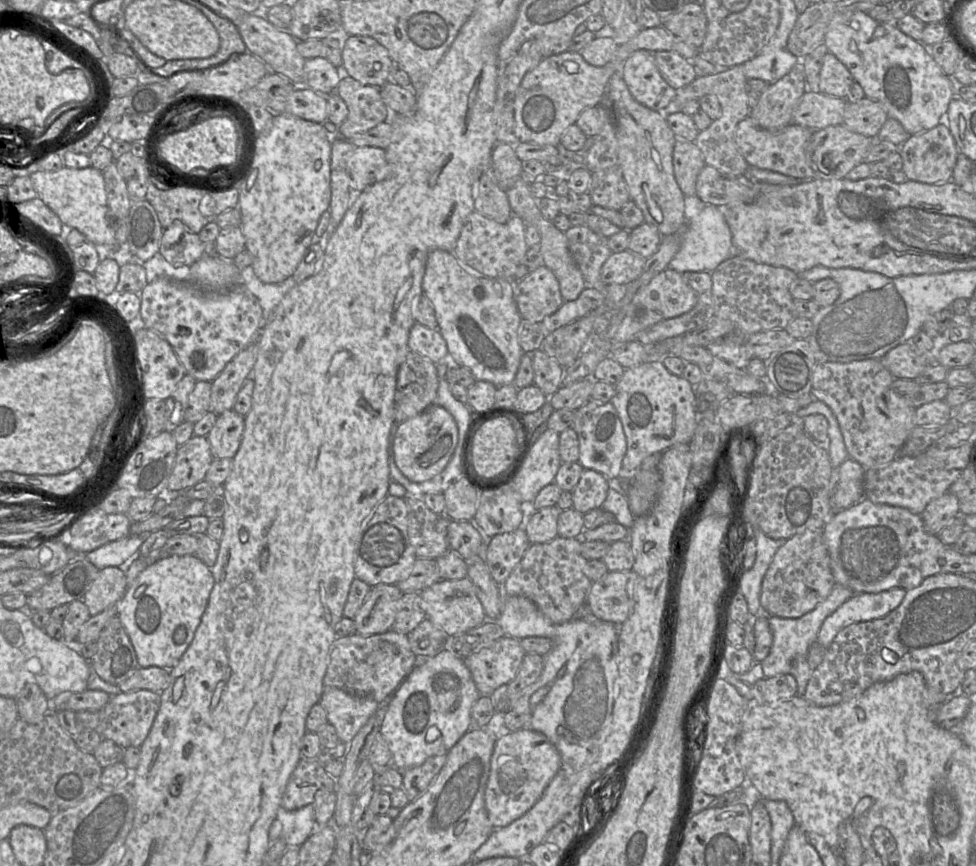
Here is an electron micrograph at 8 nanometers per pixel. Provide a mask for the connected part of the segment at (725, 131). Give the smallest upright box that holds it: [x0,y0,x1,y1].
[665,65,750,177]

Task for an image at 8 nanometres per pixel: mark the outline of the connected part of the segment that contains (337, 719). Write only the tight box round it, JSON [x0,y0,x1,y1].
[319,686,380,745]

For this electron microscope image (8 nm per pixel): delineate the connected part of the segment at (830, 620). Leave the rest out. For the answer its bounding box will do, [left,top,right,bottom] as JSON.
[816,588,906,649]

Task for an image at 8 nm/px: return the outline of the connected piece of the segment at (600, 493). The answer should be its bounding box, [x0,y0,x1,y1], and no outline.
[572,469,611,514]

